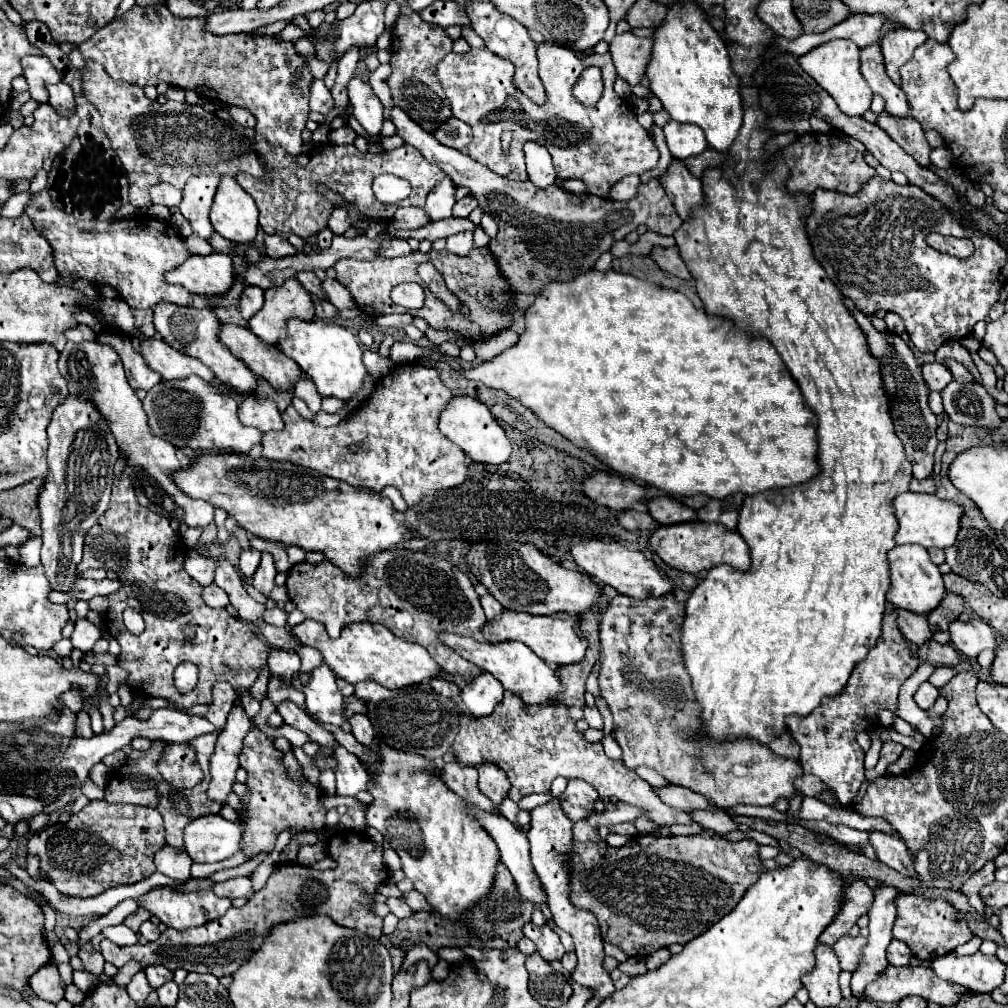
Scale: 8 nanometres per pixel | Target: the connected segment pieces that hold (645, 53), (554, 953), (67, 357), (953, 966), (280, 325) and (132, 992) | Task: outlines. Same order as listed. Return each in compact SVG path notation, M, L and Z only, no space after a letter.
M631 32L615 36L609 46L613 56L617 74L629 82L629 86L637 86L645 76L645 68L651 60L653 38L637 38Z
M529 922L529 924L523 926L523 934L535 942L537 952L545 960L561 960L561 956L565 954L559 936L547 924L545 926L535 926L535 924Z
M67 342L65 350L59 356L59 372L69 384L69 394L95 404L101 416L109 422L111 434L119 444L119 456L127 462L123 472L129 476L135 488L137 502L155 514L177 518L189 528L205 530L213 522L215 508L205 500L195 500L191 496L185 496L185 492L179 492L179 486L173 480L173 474L181 470L175 446L151 434L147 414L143 412L141 400L135 396L135 390L125 378L125 370L117 352L111 346L99 342Z
M981 952L973 956L945 954L931 964L933 972L955 984L969 988L971 992L993 992L1003 984L1005 964L997 956L985 956Z
M289 278L283 286L265 290L265 306L249 320L249 330L265 344L277 346L287 336L289 318L315 318L311 296L295 278Z
M143 970L137 972L137 974L131 978L131 982L127 984L127 992L129 992L129 996L131 996L135 1002L145 1002L145 998L149 996L151 990L153 990L153 988L149 986Z

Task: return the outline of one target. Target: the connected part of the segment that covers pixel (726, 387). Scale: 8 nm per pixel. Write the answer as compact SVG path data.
M591 270L591 272L583 272L583 276L577 276L577 278L575 278L575 280L571 280L571 282L557 282L557 280L553 280L553 282L551 282L551 284L547 284L547 288L543 288L543 292L541 292L541 294L539 294L539 296L537 296L537 298L535 298L535 302L533 302L533 304L531 304L531 308L527 308L527 312L525 312L525 332L523 332L523 334L521 334L521 336L519 336L519 342L517 342L517 344L515 344L515 346L511 346L511 348L507 348L507 350L505 350L505 352L501 352L501 354L499 354L499 356L495 356L495 358L493 358L493 360L489 360L489 362L483 362L483 364L479 364L479 366L477 366L477 368L469 368L469 370L463 370L463 376L465 376L465 378L469 378L469 380L477 380L477 382L483 382L483 384L485 384L485 386L489 386L489 388L499 388L499 390L505 390L505 392L507 392L507 394L509 394L509 396L511 396L511 398L515 398L515 400L519 400L519 402L521 402L521 404L523 404L523 406L527 406L527 408L529 408L529 410L533 410L533 412L535 412L535 414L537 414L537 418L539 418L539 420L543 420L543 422L545 422L545 424L547 424L547 426L551 426L551 428L553 428L553 430L557 430L557 432L559 432L559 434L563 434L563 436L565 436L565 438L567 438L567 440L569 440L569 442L573 442L573 444L575 444L575 446L579 446L579 448L583 448L583 450L587 450L587 452L591 452L591 454L593 454L593 456L595 456L595 458L597 458L597 460L599 460L599 462L603 462L603 464L607 464L607 466L609 466L609 468L613 468L613 470L615 470L615 472L619 472L619 474L621 474L621 476L625 476L625 478L631 478L631 480L643 480L643 482L647 482L647 484L649 484L649 486L655 486L655 488L659 488L659 490L663 490L663 492L667 492L667 494L673 494L673 496L677 496L677 494L679 494L679 496L695 496L695 494L707 494L707 496L709 496L709 498L725 498L725 496L729 496L729 494L735 494L735 492L743 492L743 494L757 494L757 492L765 492L765 490L771 490L771 488L783 488L783 486L793 486L793 484L801 484L801 482L805 482L805 480L811 480L811 478L813 478L813 476L815 476L815 474L817 474L817 472L819 472L819 466L817 466L817 460L815 460L815 454L817 454L817 438L815 438L815 414L813 414L813 412L811 412L811 410L809 410L809 408L807 408L807 406L805 406L805 402L803 402L803 396L801 396L801 394L799 394L799 386L797 386L797 384L795 384L795 380L793 380L793 378L791 378L791 374L789 374L789 372L787 372L787 368L785 368L785 372L783 372L783 360L781 360L781 358L779 358L779 354L777 354L777 352L775 352L775 348L773 348L773 346L771 346L771 344L769 344L769 342L767 342L767 340L763 340L763 338L759 338L759 336L753 336L753 338L751 338L751 336L749 336L749 334L745 334L745 332L739 332L739 330L737 330L737 328L735 328L735 326L733 326L733 324L731 324L731 322L729 322L729 320L723 320L723 318L715 318L715 316L707 316L707 314L705 314L705 312L703 312L703 310L697 310L697 308L695 308L695 306L693 306L693 304L691 304L691 300L689 300L689 298L687 298L687 296L683 296L683 294L681 294L681 292L675 292L675 290L673 290L673 288L663 288L663 286L657 286L657 284L651 284L651 282L645 282L645 280L639 280L639 278L635 278L635 276L631 276L631 274L621 274L621 272L615 272L615 270L607 270L607 272L599 272L599 270Z

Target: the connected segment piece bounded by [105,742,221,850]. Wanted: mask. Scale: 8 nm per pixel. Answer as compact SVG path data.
M153 742L151 750L147 752L133 752L127 758L127 764L117 770L117 774L111 778L107 790L105 790L105 800L111 804L139 804L139 806L149 806L161 812L163 820L165 820L165 832L167 832L167 844L173 846L175 850L183 850L183 828L191 822L197 820L199 816L207 816L207 814L217 814L221 810L221 804L213 804L207 798L207 784L209 778L205 778L199 786L191 788L191 790L173 790L157 772L155 762L159 760L163 748L167 744L163 742Z

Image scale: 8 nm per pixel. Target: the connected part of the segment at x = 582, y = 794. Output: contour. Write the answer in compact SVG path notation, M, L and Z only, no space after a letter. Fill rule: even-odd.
M571 780L567 784L567 790L559 796L565 814L573 822L587 818L587 814L593 810L593 802L597 798L599 798L597 790L591 784L587 784L585 780Z

